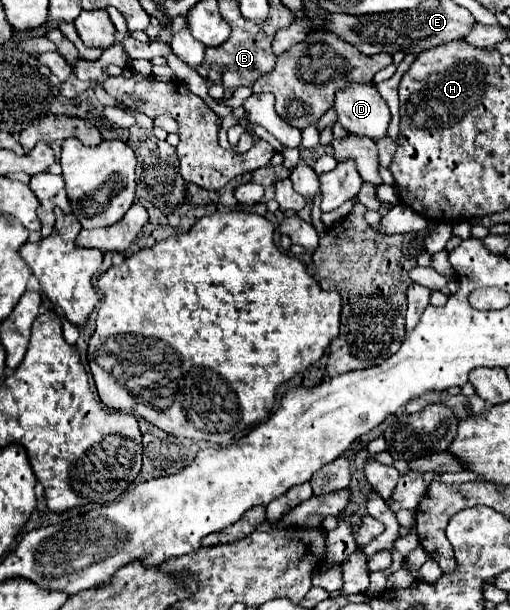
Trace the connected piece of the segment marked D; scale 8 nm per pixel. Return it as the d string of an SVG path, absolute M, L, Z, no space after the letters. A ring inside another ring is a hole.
M353 83L345 91L339 91L335 95L335 109L347 133L373 141L387 135L391 113L373 83Z

